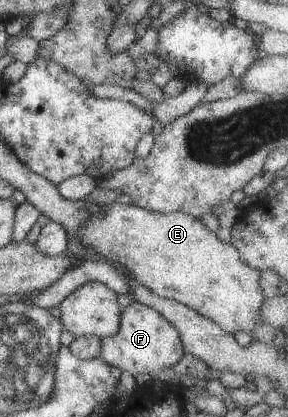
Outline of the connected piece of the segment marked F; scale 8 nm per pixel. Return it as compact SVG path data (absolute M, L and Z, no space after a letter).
M133 302L121 313L121 323L114 337L101 339L100 359L109 366L128 371L133 376L149 373L165 375L185 354L176 328L159 311L140 302Z

